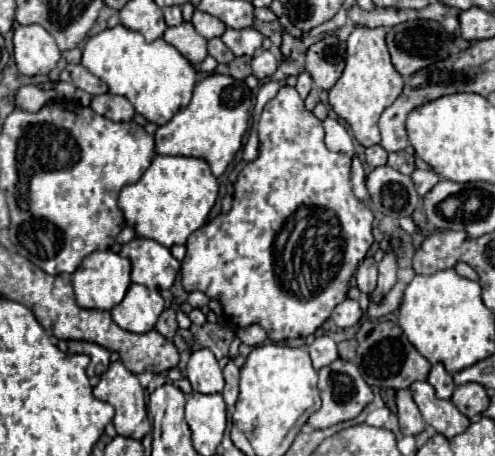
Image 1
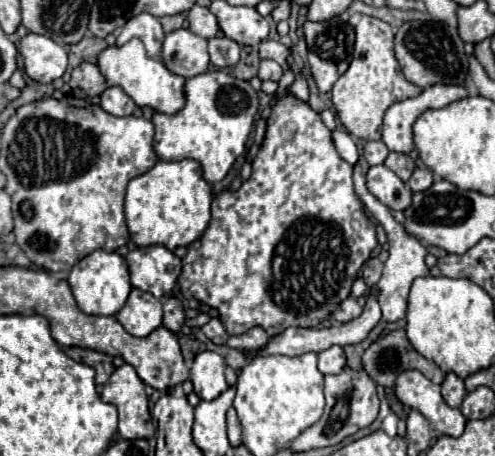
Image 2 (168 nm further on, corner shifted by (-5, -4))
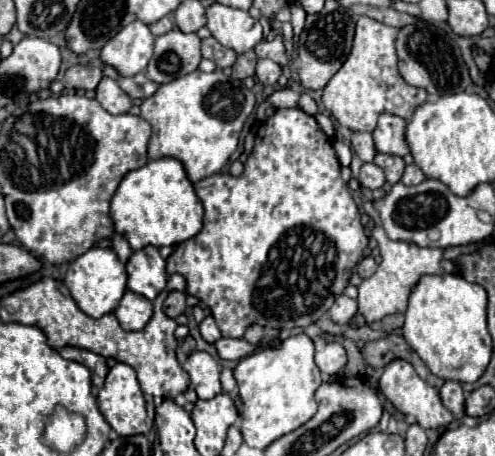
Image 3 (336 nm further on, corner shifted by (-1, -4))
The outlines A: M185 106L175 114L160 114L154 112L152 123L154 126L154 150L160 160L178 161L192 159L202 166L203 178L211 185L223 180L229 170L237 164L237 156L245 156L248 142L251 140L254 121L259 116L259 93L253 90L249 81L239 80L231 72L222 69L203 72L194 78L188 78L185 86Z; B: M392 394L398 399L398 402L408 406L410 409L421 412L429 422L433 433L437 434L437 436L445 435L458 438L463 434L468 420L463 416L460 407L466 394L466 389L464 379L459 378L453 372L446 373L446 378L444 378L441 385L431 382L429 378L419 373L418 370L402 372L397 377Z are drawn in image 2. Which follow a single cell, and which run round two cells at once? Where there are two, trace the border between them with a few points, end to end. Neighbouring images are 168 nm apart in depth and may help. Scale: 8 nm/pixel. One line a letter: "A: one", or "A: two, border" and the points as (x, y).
A: one
B: two, border (440, 385), (439, 391), (444, 401), (452, 407), (459, 408)

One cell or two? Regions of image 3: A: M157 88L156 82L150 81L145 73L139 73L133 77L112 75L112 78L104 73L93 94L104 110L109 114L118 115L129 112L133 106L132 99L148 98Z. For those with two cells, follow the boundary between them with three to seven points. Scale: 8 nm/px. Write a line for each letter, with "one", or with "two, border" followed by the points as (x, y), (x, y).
A: two, border (115, 76), (114, 78), (118, 85), (131, 99)

